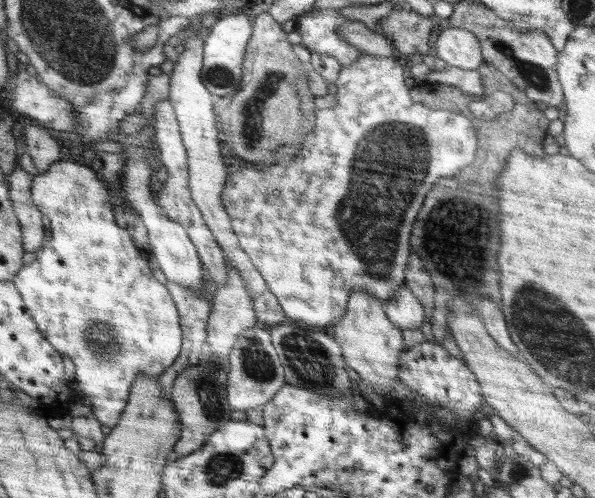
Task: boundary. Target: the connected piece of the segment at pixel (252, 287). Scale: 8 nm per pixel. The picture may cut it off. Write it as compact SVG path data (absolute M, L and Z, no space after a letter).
M192 33L190 37L183 41L182 45L185 46L185 50L183 53L180 53L177 62L174 63L170 77L170 94L167 100L171 103L176 113L182 142L186 147L189 174L188 187L192 200L200 209L207 227L215 236L216 242L223 249L223 253L227 255L227 261L231 262L239 270L251 296L259 324L278 325L290 323L278 299L275 299L275 295L271 293L270 289L267 289L268 285L263 281L263 277L259 275L259 271L255 271L255 267L251 265L247 255L241 251L241 247L237 243L237 237L235 237L235 233L231 229L229 214L224 208L221 199L221 192L228 177L225 155L222 149L222 133L220 131L220 122L223 114L213 107L215 98L207 91L200 78L204 41L199 35Z

